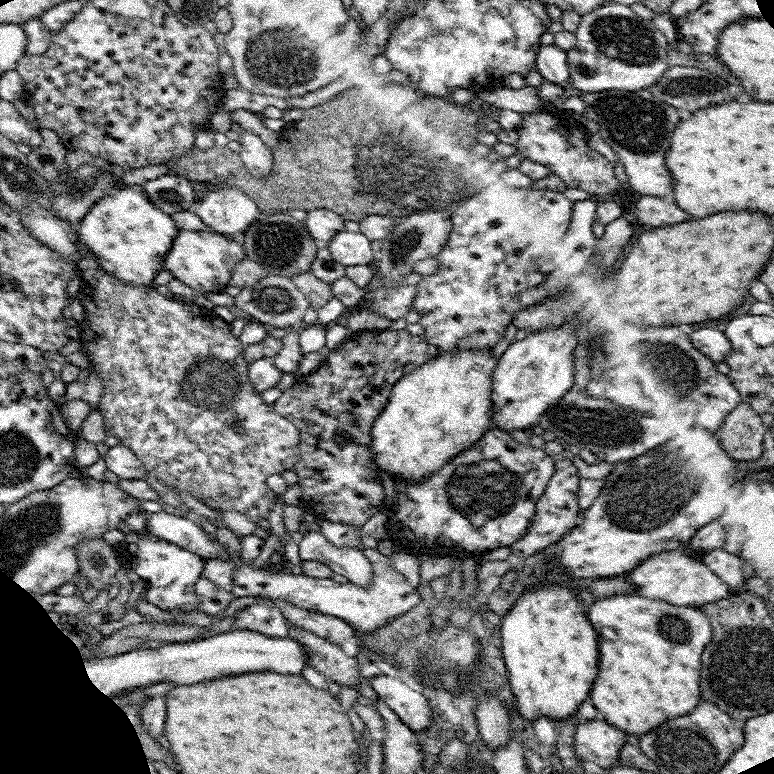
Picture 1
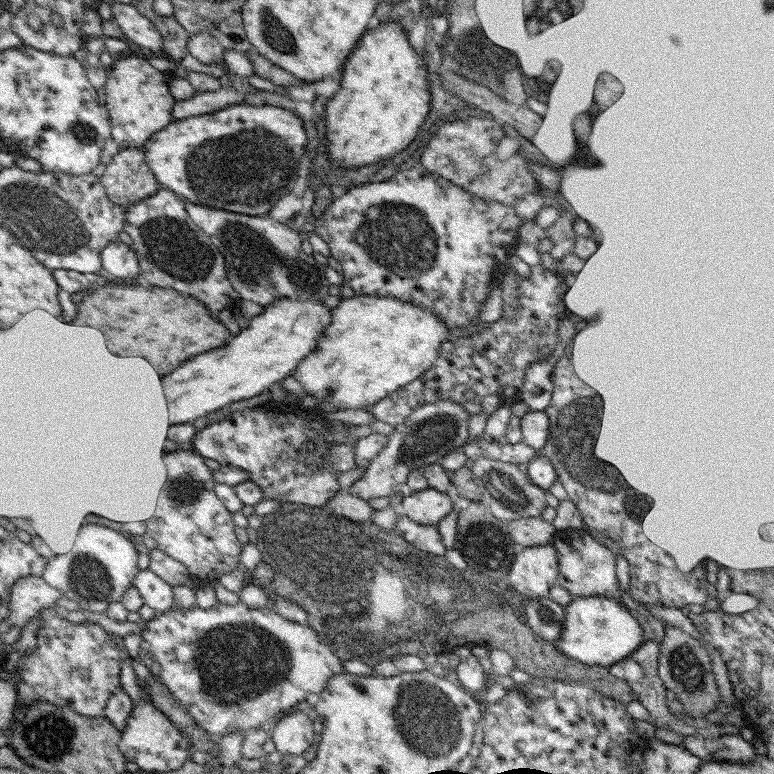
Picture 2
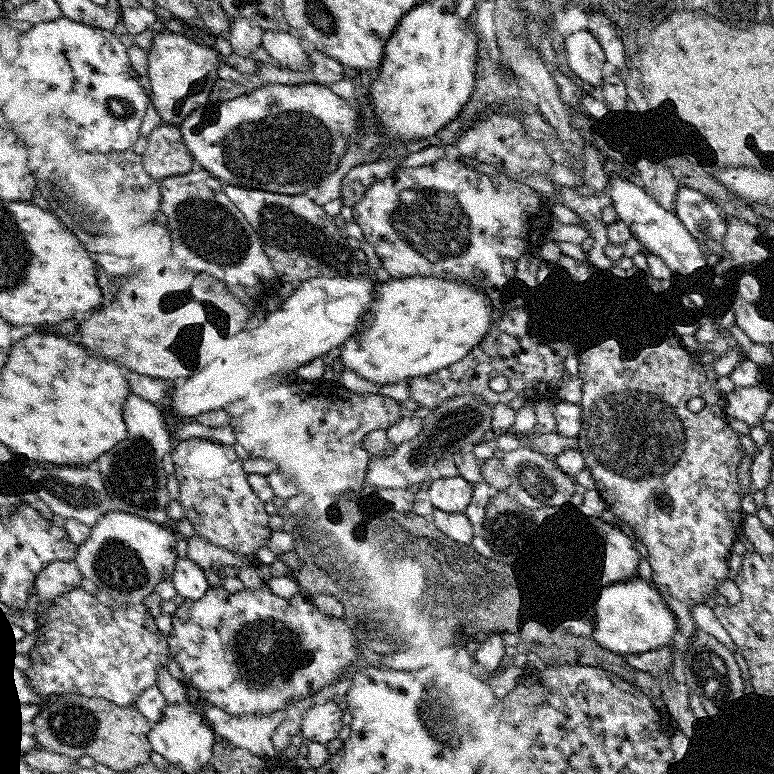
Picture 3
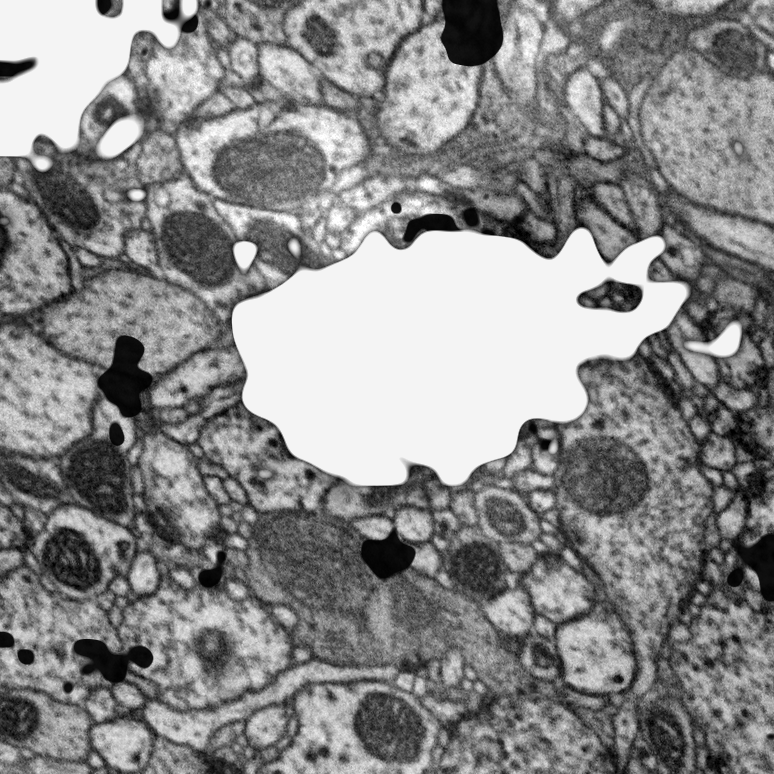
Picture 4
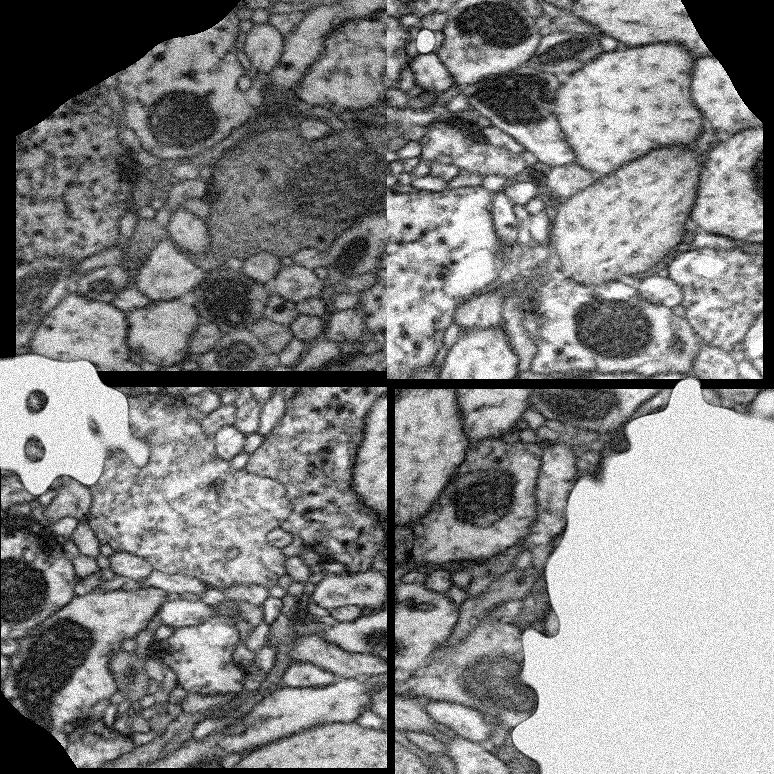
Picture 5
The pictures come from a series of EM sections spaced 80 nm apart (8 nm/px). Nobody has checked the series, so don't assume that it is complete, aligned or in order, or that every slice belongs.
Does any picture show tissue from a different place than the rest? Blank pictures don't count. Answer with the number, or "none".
none

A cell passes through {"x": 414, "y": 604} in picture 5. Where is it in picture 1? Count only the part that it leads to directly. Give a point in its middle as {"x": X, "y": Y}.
{"x": 388, "y": 595}

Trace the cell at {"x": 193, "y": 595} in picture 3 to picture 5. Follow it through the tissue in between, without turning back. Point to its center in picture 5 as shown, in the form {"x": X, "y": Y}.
{"x": 430, "y": 75}

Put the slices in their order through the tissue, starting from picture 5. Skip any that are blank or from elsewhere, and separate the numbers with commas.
5, 1, 4, 3, 2

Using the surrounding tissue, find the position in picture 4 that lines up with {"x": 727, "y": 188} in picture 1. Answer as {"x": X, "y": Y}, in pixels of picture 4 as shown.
{"x": 53, "y": 378}

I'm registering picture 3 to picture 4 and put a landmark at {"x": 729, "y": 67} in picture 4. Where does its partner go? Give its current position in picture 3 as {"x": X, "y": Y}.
{"x": 728, "y": 17}

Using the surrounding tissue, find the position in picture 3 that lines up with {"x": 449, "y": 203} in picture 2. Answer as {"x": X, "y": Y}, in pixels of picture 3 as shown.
{"x": 486, "y": 190}

